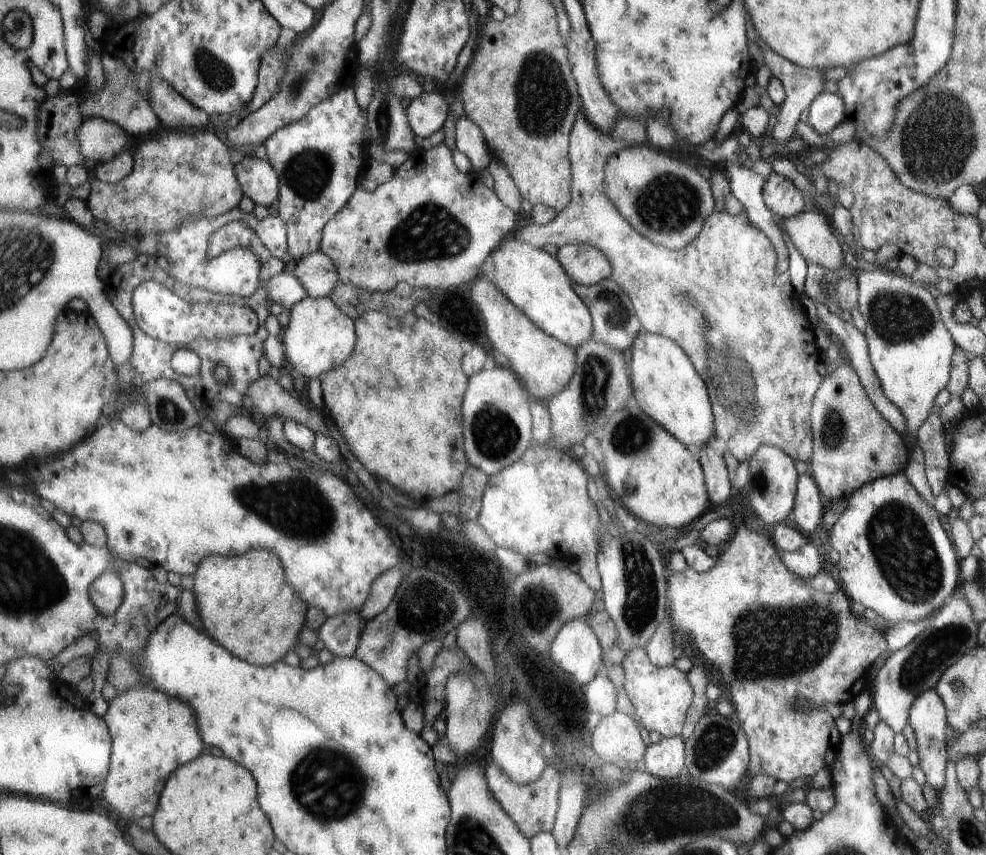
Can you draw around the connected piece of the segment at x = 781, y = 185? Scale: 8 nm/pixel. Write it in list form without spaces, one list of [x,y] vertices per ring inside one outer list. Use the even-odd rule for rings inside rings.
[[[770,173],[762,187],[766,207],[780,218],[796,218],[809,208],[796,185],[778,173]]]

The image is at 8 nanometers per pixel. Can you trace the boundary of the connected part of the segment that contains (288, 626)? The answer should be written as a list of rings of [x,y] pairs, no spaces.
[[[252,550],[240,558],[208,558],[208,562],[204,562],[204,566],[200,566],[196,574],[196,594],[208,632],[236,656],[260,666],[270,666],[274,662],[283,661],[286,654],[296,648],[300,632],[304,630],[308,620],[308,602],[304,602],[304,598],[300,598],[300,594],[288,582],[284,564],[280,556],[272,550]]]

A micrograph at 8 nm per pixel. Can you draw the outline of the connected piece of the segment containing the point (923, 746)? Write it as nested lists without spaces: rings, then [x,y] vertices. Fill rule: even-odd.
[[[932,687],[920,692],[909,711],[909,724],[914,730],[918,742],[918,756],[920,757],[920,769],[925,775],[925,780],[939,795],[945,786],[945,767],[948,764],[947,740],[945,736],[947,726],[947,713],[942,703],[942,698]]]

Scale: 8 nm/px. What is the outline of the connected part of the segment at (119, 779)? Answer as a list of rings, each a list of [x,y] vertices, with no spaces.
[[[133,688],[110,703],[105,718],[113,736],[113,755],[104,796],[124,818],[137,821],[154,816],[168,778],[180,766],[200,758],[206,748],[196,710],[162,690]]]

